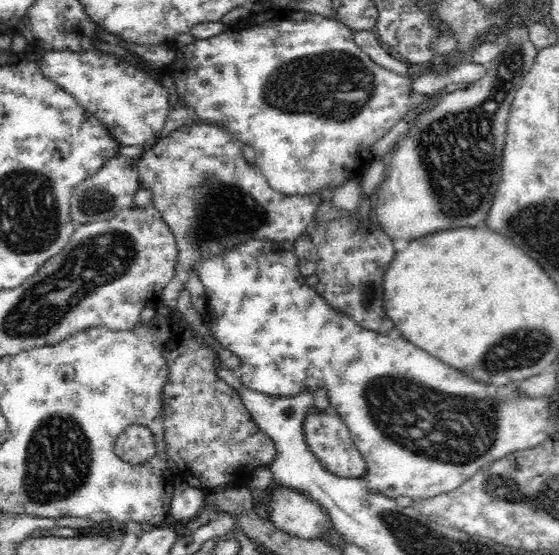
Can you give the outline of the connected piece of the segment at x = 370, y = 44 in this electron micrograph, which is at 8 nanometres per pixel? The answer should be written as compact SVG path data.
M352 31L352 39L355 44L366 53L374 63L384 67L388 71L394 72L400 76L408 76L412 73L408 64L398 61L398 59L390 56L384 48L380 46L376 34L371 31Z

